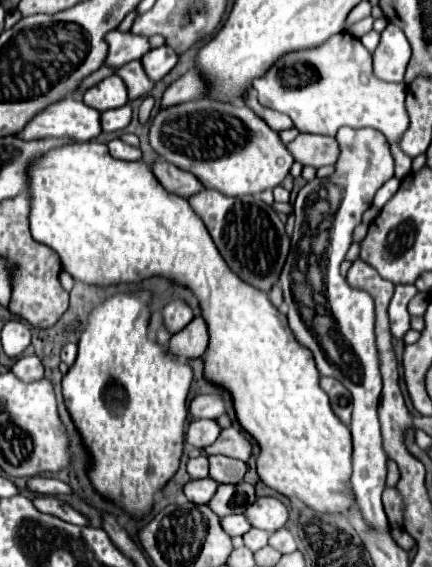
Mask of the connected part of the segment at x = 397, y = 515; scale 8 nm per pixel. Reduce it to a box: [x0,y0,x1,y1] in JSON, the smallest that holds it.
[382,488,404,528]

